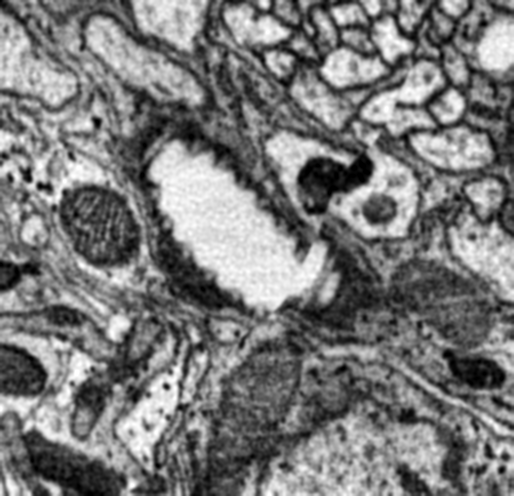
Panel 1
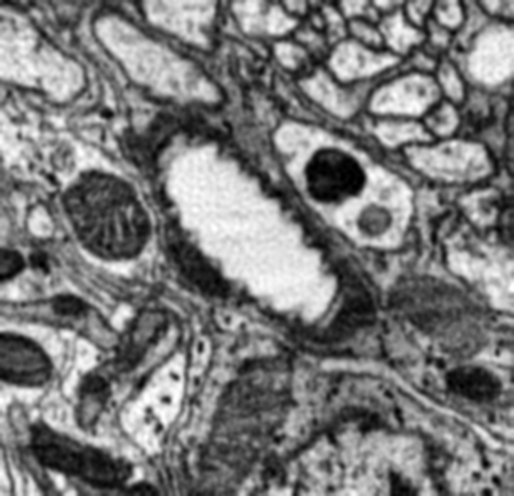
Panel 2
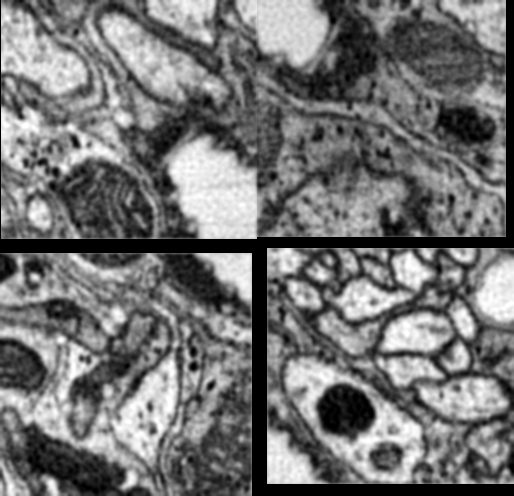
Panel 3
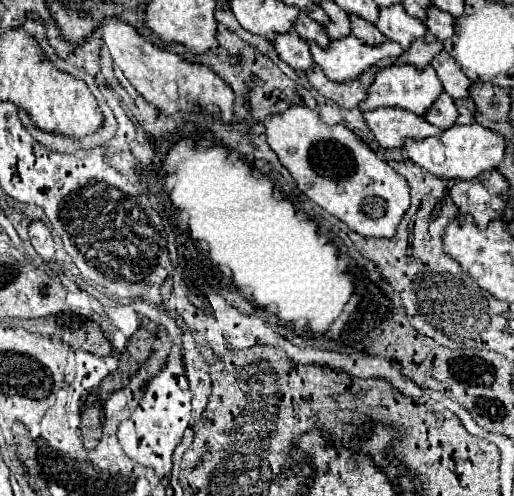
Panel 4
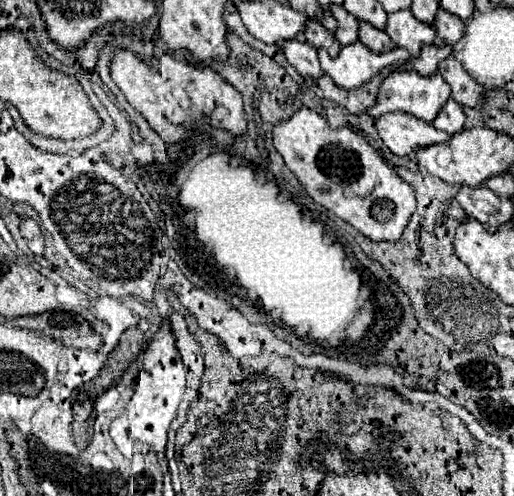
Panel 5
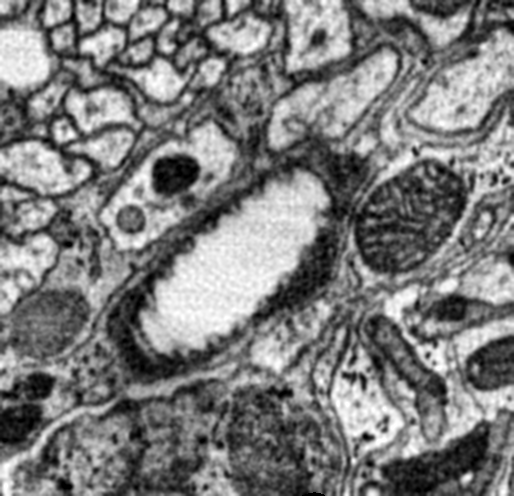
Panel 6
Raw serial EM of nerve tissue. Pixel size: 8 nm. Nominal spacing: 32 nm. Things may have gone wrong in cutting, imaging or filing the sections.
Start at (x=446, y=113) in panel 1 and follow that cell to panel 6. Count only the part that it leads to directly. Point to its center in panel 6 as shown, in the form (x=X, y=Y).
(x=61, y=130)

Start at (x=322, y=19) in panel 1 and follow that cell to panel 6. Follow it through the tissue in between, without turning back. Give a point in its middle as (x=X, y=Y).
(x=165, y=40)

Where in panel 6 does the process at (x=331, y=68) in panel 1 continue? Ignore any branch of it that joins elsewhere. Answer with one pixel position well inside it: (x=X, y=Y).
(x=159, y=81)

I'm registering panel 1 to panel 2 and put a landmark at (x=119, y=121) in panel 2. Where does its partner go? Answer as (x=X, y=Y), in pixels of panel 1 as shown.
(x=112, y=132)

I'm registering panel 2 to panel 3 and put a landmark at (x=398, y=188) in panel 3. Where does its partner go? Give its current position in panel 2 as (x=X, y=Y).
(x=407, y=448)

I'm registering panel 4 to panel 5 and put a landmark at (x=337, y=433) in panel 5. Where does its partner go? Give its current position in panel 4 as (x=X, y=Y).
(x=330, y=430)

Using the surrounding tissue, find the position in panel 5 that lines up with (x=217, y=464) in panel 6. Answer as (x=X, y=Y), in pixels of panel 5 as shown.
(x=297, y=453)

